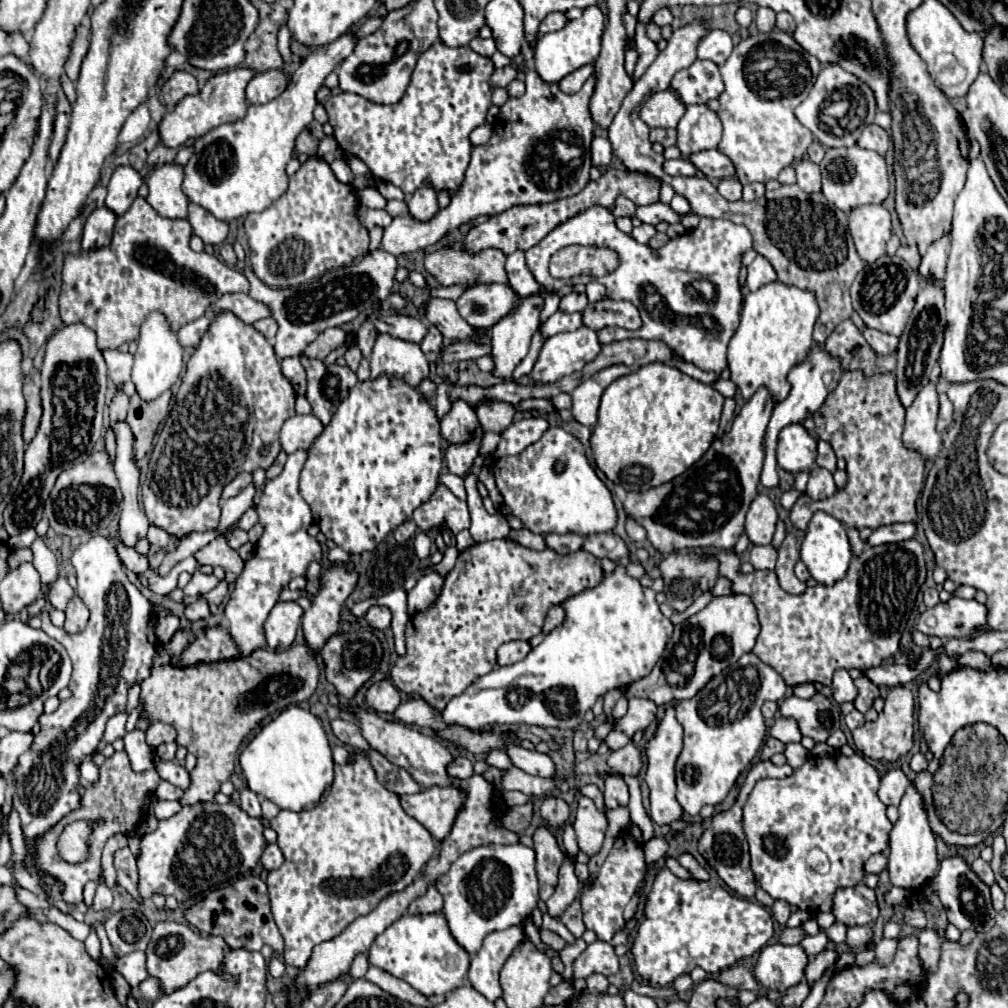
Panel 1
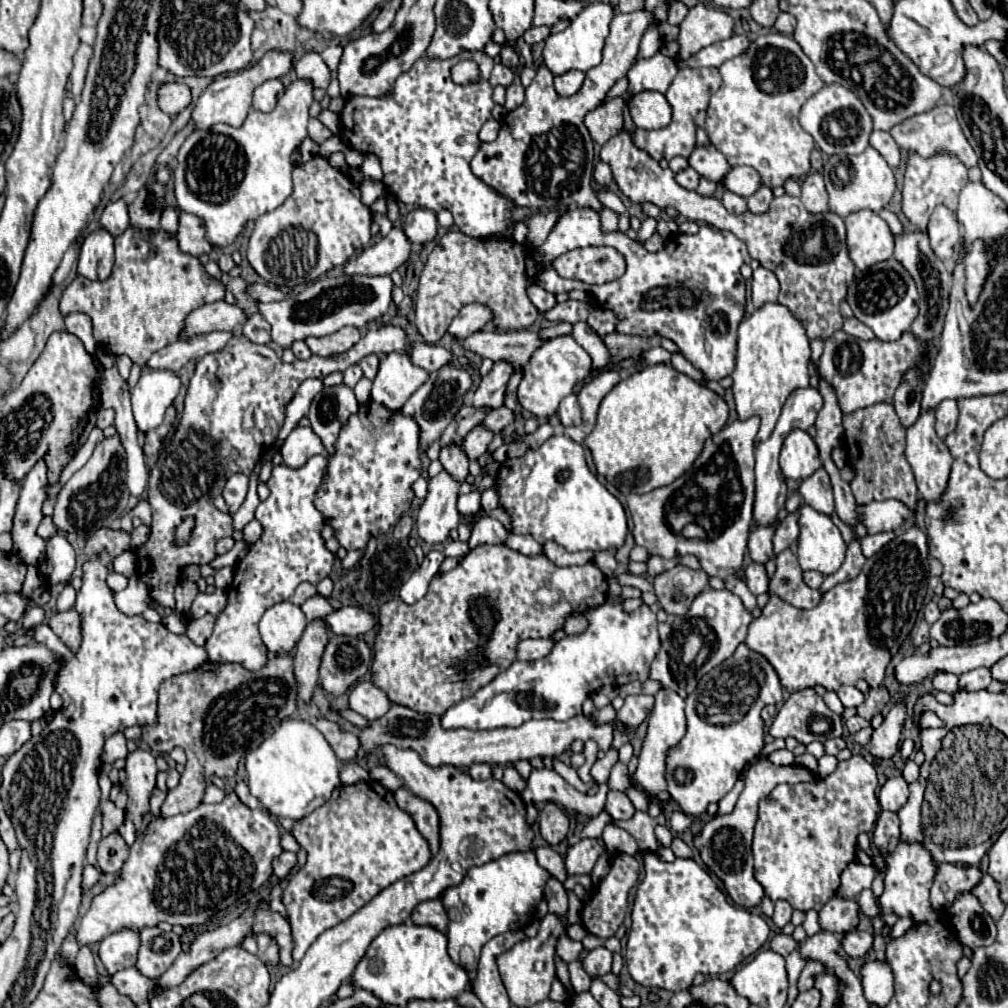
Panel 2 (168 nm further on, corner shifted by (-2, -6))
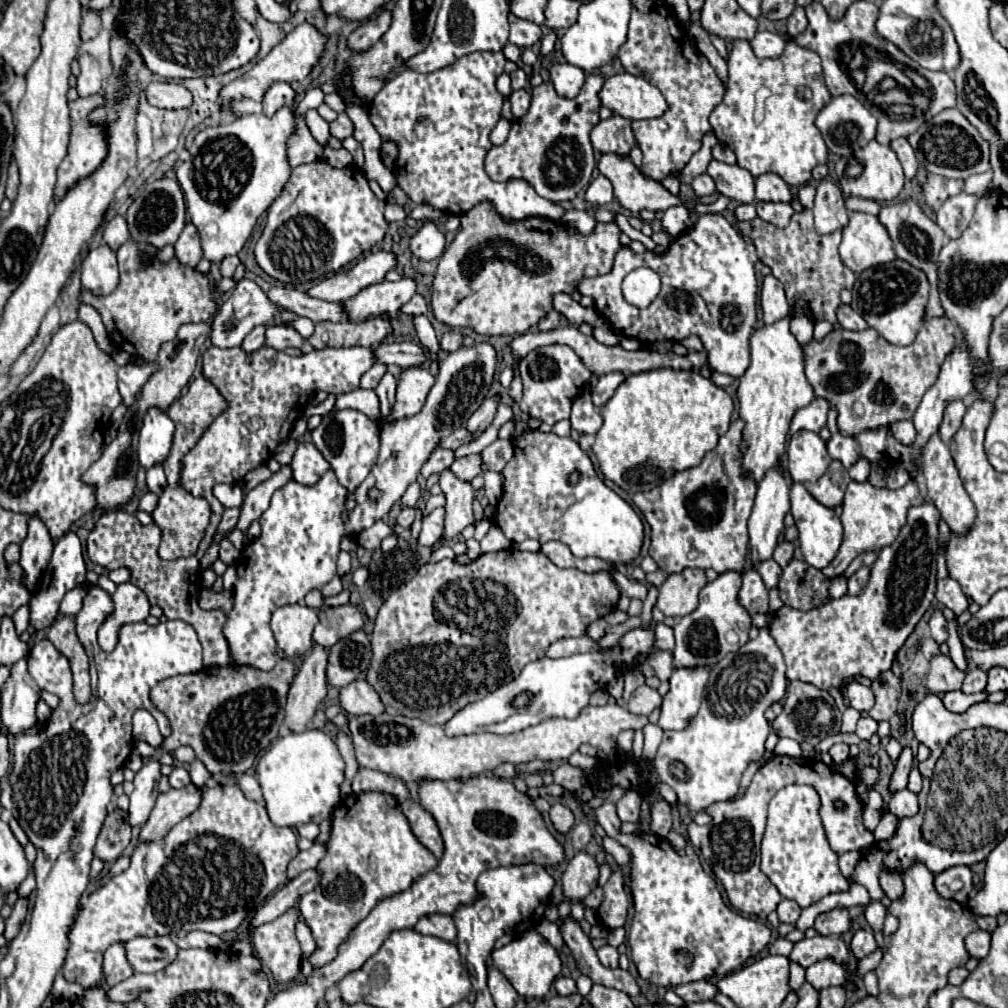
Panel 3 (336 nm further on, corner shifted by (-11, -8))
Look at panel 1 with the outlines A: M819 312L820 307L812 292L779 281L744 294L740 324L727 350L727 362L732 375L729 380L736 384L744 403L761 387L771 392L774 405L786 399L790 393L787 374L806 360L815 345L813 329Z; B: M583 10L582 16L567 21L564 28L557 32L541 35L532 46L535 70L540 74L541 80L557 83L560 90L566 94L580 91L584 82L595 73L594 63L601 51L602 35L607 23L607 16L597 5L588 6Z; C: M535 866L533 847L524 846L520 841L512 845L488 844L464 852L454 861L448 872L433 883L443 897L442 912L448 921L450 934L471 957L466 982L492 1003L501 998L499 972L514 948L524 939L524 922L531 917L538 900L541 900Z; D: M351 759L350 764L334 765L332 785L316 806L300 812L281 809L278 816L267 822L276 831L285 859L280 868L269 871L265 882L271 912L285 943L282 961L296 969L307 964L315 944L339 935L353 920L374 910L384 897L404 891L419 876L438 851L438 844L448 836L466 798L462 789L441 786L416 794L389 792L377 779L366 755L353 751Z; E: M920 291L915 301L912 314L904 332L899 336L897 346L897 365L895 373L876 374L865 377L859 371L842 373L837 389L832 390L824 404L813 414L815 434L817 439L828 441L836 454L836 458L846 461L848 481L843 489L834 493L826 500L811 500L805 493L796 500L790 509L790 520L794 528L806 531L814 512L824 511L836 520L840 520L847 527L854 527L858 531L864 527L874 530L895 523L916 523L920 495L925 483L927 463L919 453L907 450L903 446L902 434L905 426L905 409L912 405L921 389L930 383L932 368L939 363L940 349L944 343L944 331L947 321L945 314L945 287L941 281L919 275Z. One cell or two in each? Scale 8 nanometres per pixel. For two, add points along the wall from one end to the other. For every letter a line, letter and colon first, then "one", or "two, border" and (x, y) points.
A: one
B: two, border (593, 64), (585, 63), (567, 73), (557, 83)
C: two, border (522, 926), (511, 925), (504, 929), (492, 931), (482, 941), (479, 949), (472, 957)
D: two, border (399, 795), (398, 799), (401, 807), (438, 843)
E: two, border (895, 373), (895, 392), (900, 403), (905, 408)

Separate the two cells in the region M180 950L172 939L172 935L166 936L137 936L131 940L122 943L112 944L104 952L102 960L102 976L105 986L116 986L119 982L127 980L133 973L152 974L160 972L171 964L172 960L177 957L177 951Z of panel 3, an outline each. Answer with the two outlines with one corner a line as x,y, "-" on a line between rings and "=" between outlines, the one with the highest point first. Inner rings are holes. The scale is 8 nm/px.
137,936
122,942
124,955
131,964
134,973
152,974
160,972
171,964
180,950
172,939
166,936
=
122,943
112,944
104,952
102,960
102,976
105,986
116,986
127,980
134,973
131,964
128,964
127,955
124,955

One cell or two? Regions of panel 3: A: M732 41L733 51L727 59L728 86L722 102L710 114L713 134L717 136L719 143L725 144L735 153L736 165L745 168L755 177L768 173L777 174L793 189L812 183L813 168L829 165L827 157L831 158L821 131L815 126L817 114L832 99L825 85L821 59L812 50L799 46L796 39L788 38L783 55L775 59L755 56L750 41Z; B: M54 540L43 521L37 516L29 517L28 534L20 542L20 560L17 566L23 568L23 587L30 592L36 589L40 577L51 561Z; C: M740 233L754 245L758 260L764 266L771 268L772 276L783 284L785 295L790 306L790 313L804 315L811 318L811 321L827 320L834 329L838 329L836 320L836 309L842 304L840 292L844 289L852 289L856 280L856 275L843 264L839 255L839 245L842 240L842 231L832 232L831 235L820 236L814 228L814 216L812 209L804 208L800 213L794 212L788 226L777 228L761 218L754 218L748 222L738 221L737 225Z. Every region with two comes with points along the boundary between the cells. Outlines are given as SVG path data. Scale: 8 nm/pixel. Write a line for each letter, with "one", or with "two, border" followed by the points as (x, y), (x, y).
A: one
B: one
C: one

